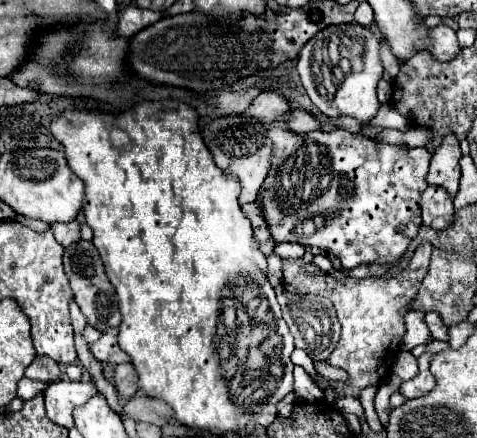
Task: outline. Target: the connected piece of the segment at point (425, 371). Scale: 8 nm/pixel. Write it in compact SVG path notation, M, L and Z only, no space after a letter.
M425 352L419 356L419 374L413 378L413 380L407 380L399 392L405 396L405 398L419 398L419 396L425 396L431 388L435 388L435 378L429 370L429 364L431 364L431 352Z

